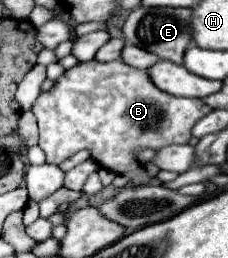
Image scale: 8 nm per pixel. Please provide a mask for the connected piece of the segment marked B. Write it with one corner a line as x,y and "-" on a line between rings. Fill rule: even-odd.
121,59
99,63
99,61
87,61
79,63
71,69
67,69
53,85
51,91
41,93
35,101
31,113
35,113
39,123
39,147
47,155
47,163
59,165
61,161
69,159
81,149
89,149
91,155
109,171
113,173
129,173
133,175
133,185
137,183
149,183
149,177
139,173
139,161
133,155
135,147
151,147
161,149
165,145
173,143
187,143
191,139
191,127
199,117
207,115
211,107
207,107
201,99
185,99
185,97
173,97
169,93
163,93
151,85
147,71
139,71
135,67
125,65

